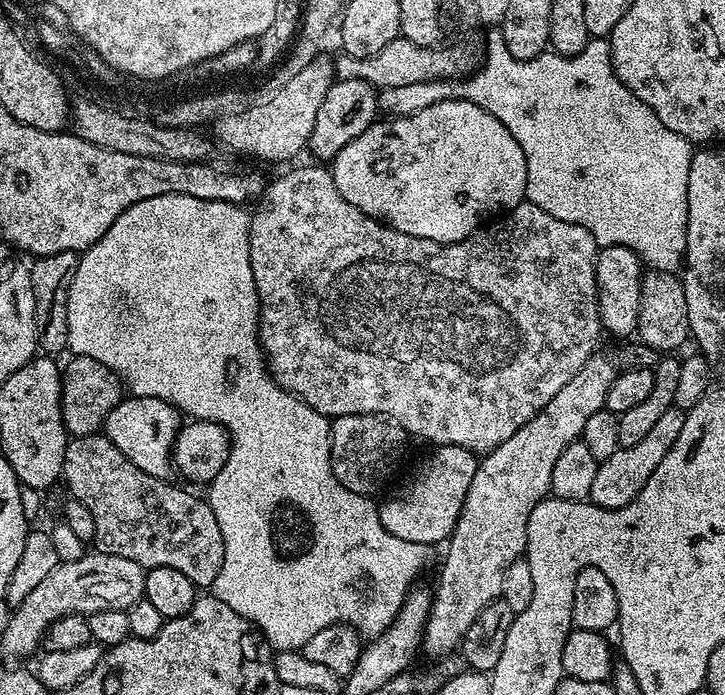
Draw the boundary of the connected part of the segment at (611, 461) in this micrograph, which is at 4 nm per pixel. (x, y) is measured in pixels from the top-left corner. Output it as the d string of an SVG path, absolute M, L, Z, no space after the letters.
M672 407L658 418L658 423L646 433L646 438L639 440L636 445L629 448L620 448L610 458L599 461L594 474L594 484L590 486L591 503L600 508L621 508L632 501L646 486L650 474L658 470L658 462L666 458L670 446L678 442L678 434L682 434L682 422L684 421L685 409Z

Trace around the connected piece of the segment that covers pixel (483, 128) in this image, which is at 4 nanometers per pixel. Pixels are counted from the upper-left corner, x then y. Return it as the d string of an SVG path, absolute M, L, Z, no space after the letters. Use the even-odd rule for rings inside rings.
M455 99L443 100L409 116L382 120L373 122L366 131L358 134L358 138L342 146L330 164L338 194L342 194L350 206L358 206L358 210L366 215L411 236L430 238L439 244L453 244L465 240L471 232L481 227L487 212L499 213L515 208L525 199L528 171L522 146L518 146L514 134L510 134L510 130L506 130L506 126L502 126L494 114L482 110L482 106L457 102ZM467 136L468 145L463 148L459 140Z

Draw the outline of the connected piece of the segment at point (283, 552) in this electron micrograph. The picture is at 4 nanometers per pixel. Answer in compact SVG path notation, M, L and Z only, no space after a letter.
M182 194L146 198L127 208L114 222L114 226L110 226L110 230L106 230L106 234L102 234L98 242L85 248L79 257L68 299L68 348L75 355L89 356L111 368L127 387L128 384L132 387L131 395L157 396L167 400L169 404L175 404L185 417L214 420L227 428L232 449L226 458L226 466L218 470L218 474L206 488L206 499L214 510L214 518L218 518L218 530L222 530L224 543L224 561L214 585L214 594L219 600L226 602L230 610L246 618L276 650L303 649L304 644L310 642L314 634L318 634L318 630L337 623L346 623L357 629L361 637L373 640L391 625L400 612L401 605L415 583L413 580L424 564L426 550L423 545L390 534L382 526L379 507L375 503L372 505L373 501L369 497L346 490L346 486L342 486L338 478L334 478L330 462L329 417L314 410L272 379L258 335L260 299L254 286L254 270L250 262L250 216L244 211L241 205L227 204L225 200L203 200Z

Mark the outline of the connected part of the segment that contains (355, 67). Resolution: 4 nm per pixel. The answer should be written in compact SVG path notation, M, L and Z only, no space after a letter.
M397 38L386 42L386 46L382 46L382 50L378 50L378 54L370 58L337 55L338 58L335 57L334 60L334 72L341 80L365 80L377 90L394 86L414 86L414 82L427 82L427 80L460 78L473 67L472 56L462 45L451 44L423 48L421 44Z

